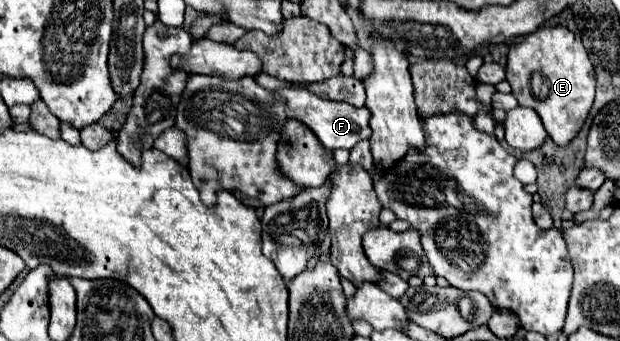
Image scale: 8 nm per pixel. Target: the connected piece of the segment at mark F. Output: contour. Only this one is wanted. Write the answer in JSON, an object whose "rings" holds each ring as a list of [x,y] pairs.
{"rings":[[[282,89],[278,91],[282,97],[286,97],[286,113],[288,117],[294,117],[298,121],[302,121],[304,125],[308,125],[314,135],[320,139],[320,143],[334,151],[334,149],[352,149],[360,139],[368,139],[370,137],[370,129],[368,129],[368,121],[370,121],[370,111],[366,107],[352,107],[350,103],[338,103],[338,101],[326,101],[320,99],[316,95],[312,95],[310,91],[304,89]]]}

